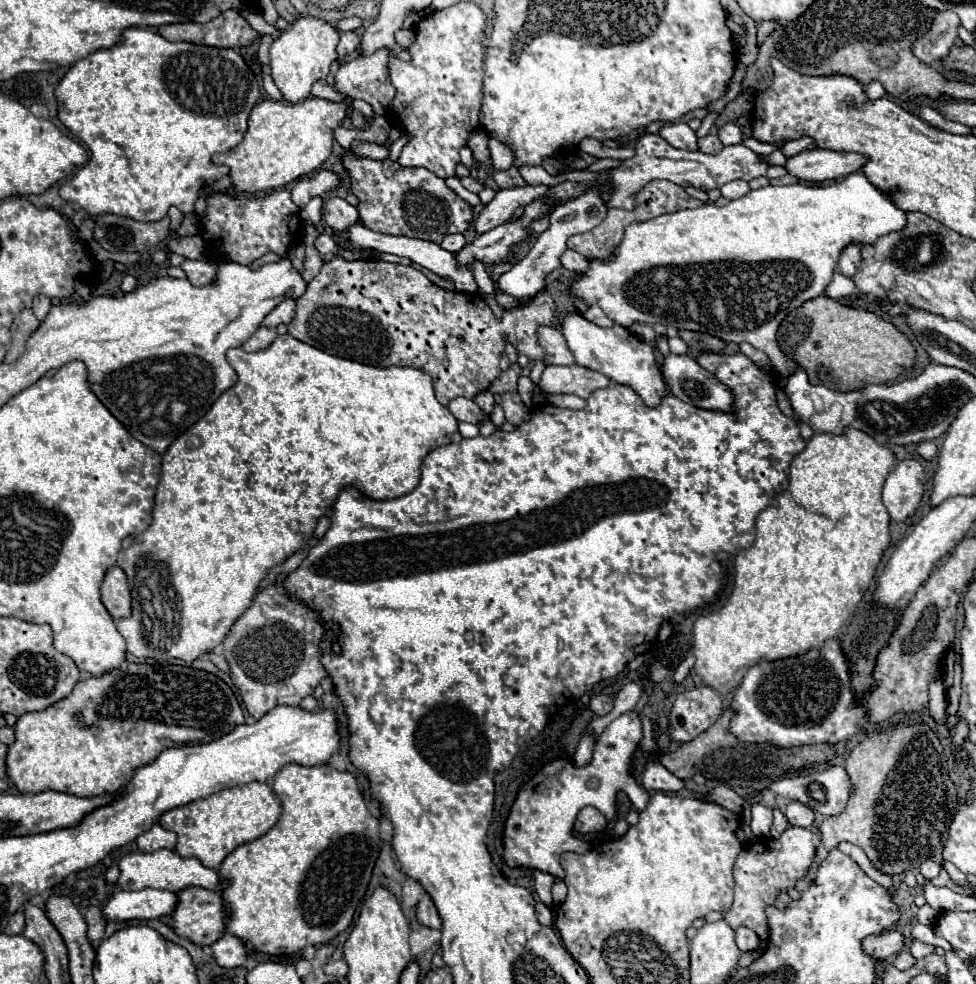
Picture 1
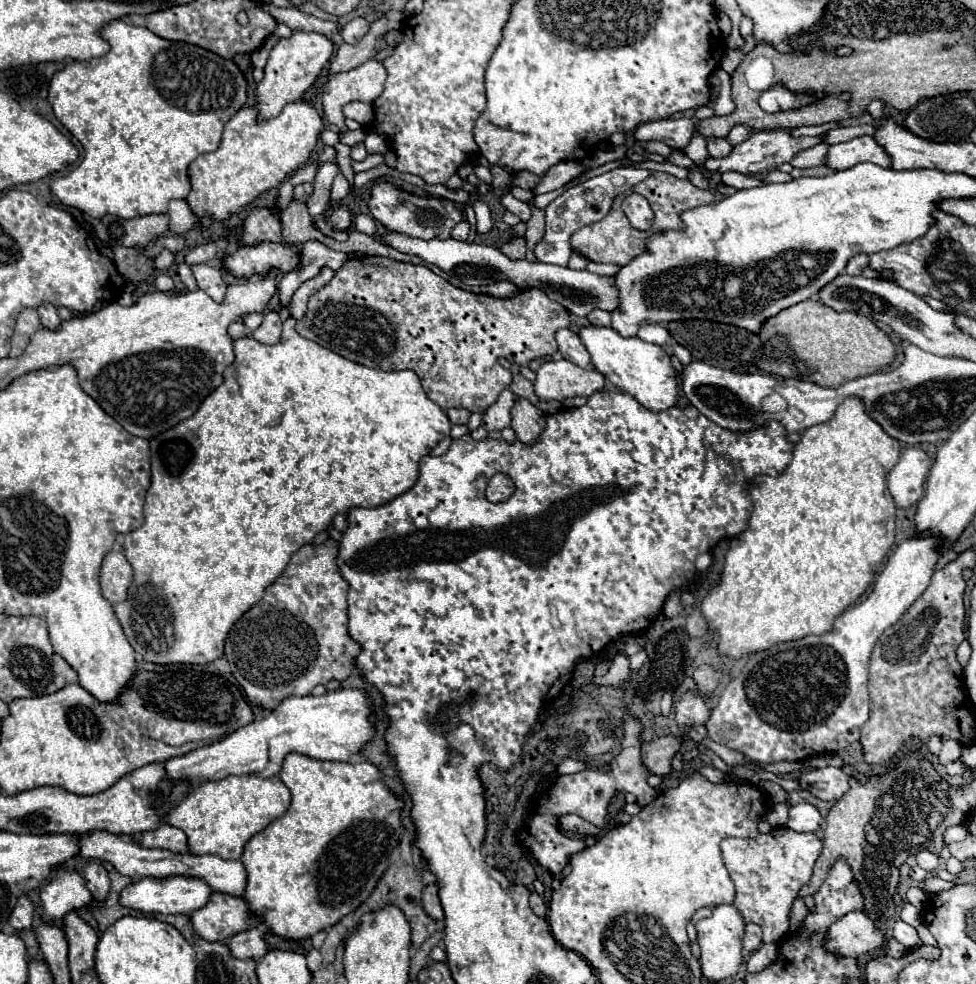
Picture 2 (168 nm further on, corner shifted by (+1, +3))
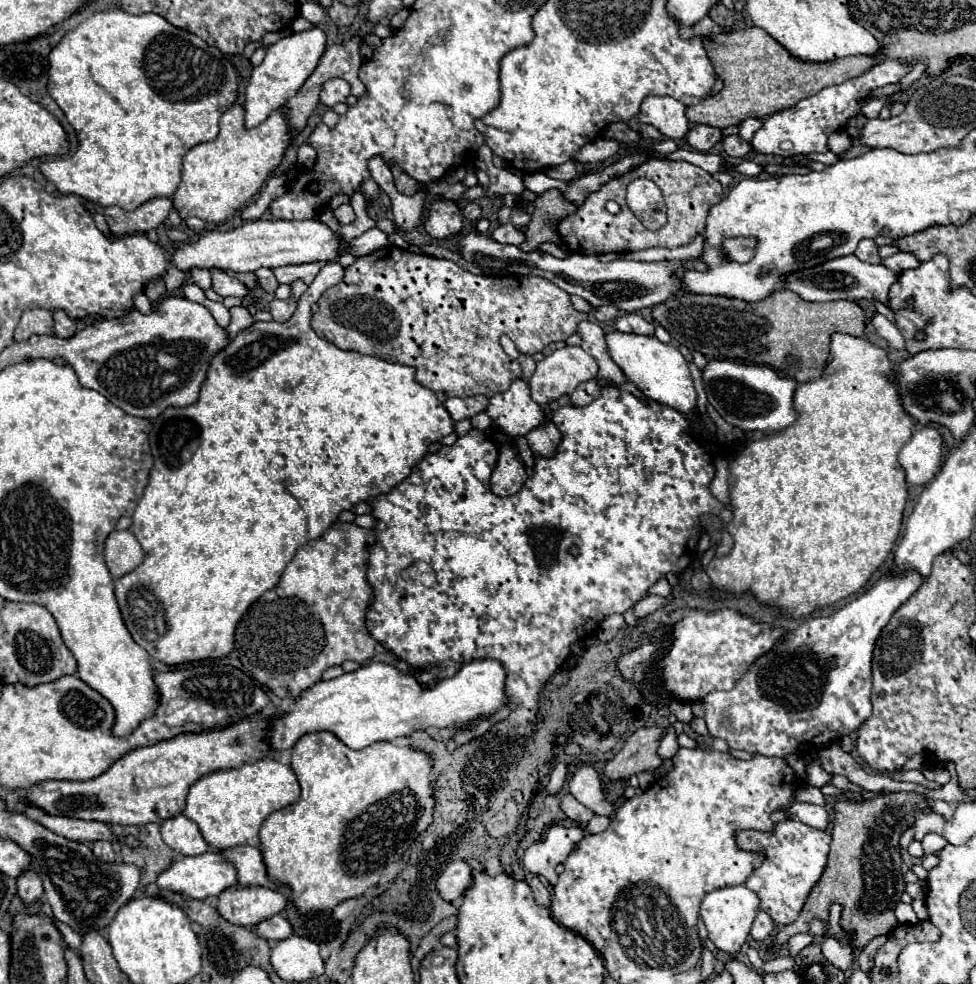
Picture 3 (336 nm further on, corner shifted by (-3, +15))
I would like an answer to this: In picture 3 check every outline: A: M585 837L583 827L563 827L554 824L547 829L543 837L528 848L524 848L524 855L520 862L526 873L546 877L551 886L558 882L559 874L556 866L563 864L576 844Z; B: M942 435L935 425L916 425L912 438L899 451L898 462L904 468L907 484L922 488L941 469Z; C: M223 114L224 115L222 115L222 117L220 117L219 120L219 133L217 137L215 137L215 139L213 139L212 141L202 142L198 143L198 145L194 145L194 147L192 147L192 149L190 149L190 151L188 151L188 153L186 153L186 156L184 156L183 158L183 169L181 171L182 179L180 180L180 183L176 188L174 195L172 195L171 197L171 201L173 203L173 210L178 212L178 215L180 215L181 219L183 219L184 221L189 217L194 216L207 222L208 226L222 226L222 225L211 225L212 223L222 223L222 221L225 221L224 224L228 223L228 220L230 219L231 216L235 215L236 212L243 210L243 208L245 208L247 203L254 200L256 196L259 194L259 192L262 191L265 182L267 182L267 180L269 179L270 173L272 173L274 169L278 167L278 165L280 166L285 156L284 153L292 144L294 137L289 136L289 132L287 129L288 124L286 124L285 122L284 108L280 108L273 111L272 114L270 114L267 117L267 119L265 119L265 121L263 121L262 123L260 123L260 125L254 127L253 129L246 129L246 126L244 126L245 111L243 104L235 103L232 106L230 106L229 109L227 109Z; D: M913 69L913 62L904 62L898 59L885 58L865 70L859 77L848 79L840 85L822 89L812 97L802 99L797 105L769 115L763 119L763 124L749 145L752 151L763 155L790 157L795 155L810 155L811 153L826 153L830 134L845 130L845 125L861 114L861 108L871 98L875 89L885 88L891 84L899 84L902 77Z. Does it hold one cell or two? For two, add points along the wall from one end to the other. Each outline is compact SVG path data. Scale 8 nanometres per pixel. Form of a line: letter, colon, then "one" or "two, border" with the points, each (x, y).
A: one
B: one
C: one
D: one

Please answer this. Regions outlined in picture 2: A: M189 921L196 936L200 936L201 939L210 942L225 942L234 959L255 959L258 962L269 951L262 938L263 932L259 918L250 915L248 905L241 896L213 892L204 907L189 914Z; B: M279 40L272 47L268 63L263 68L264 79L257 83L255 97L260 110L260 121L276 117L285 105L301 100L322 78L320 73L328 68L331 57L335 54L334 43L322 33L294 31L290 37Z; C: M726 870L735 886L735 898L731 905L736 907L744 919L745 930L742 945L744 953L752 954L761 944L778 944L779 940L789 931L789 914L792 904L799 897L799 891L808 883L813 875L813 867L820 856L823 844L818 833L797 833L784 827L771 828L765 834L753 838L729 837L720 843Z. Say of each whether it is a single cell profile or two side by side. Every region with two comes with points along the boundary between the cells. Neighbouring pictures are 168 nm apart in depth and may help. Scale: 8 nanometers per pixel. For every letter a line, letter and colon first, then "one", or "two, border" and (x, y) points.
A: two, border (259, 927), (254, 926), (245, 930), (239, 930), (225, 942)
B: one
C: two, border (745, 924), (749, 922), (757, 924), (761, 928), (761, 940), (763, 942)

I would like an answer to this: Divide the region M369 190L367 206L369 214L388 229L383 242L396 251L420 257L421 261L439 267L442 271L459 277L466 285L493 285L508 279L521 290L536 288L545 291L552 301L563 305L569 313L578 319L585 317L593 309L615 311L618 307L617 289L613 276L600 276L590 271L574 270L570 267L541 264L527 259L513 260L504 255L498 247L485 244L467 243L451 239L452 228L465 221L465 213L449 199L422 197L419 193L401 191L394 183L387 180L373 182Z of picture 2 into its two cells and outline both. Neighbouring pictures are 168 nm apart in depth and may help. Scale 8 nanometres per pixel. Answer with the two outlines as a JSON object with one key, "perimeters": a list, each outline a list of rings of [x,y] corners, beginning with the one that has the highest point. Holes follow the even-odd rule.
{"perimeters":[[[[387,180],[373,182],[369,190],[369,201],[367,206],[369,214],[382,226],[388,229],[388,232],[403,233],[409,237],[415,237],[425,240],[430,239],[449,239],[451,238],[452,228],[461,221],[465,221],[465,213],[457,204],[449,199],[422,197],[419,193],[408,193],[401,191],[394,183]]],[[[387,232],[383,237],[383,242],[389,247],[393,247],[400,253],[420,257],[421,261],[439,267],[448,275],[459,277],[460,281],[466,285],[493,285],[493,283],[508,279],[521,290],[536,288],[545,291],[552,301],[563,305],[569,313],[577,316],[578,319],[587,316],[593,309],[611,312],[615,311],[619,305],[613,276],[600,276],[590,273],[586,269],[574,270],[568,266],[541,264],[537,261],[527,261],[527,259],[513,260],[506,257],[498,247],[474,242],[467,243],[457,239],[425,240],[397,232]]]]}

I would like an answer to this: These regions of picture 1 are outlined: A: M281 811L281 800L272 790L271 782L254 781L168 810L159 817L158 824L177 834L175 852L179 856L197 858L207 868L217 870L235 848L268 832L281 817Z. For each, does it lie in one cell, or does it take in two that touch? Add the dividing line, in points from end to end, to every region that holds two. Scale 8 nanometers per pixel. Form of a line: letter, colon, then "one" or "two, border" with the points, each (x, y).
A: one

